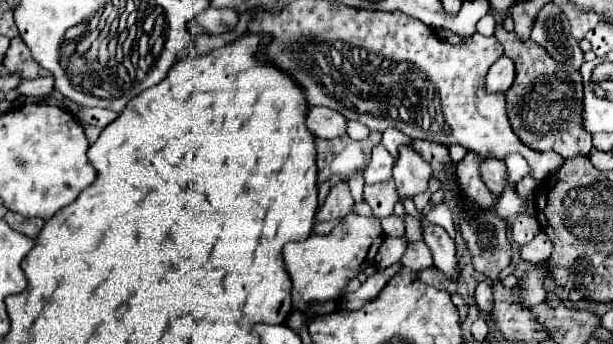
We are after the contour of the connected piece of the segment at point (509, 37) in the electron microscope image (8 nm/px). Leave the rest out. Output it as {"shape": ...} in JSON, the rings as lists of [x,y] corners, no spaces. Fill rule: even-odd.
{"shape":[[[496,28],[496,38],[504,46],[504,54],[516,64],[514,84],[506,90],[506,108],[512,130],[530,148],[544,152],[554,150],[564,158],[588,154],[592,148],[592,136],[582,132],[582,76],[570,64],[558,64],[542,46],[534,40],[520,42],[514,32]]]}

